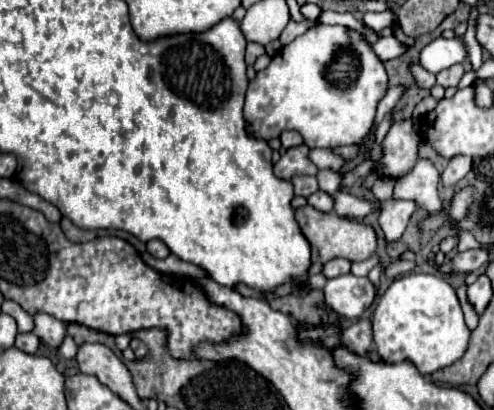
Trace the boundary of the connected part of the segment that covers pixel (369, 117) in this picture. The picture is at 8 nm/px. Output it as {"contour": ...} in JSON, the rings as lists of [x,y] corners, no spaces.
{"contour":[[[314,25],[292,43],[284,45],[270,61],[270,65],[256,73],[246,91],[244,119],[250,137],[270,141],[284,131],[298,131],[304,143],[314,147],[338,147],[352,143],[366,143],[368,131],[376,117],[378,101],[386,95],[388,73],[384,63],[374,53],[366,37],[342,25]]]}

